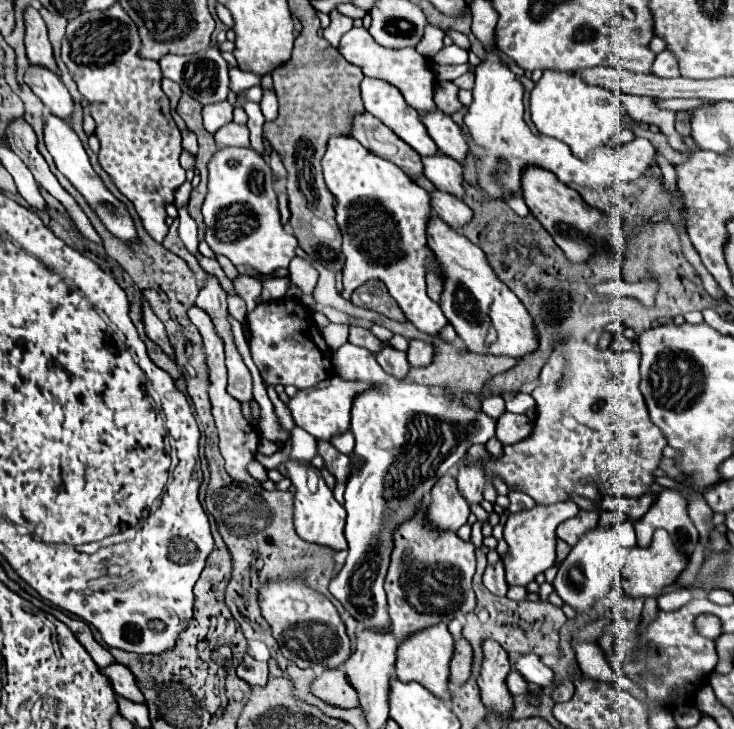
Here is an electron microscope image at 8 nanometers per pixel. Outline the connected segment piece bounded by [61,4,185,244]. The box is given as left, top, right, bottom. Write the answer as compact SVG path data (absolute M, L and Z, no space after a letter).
M119 4L109 10L85 12L69 22L67 34L63 38L61 60L69 68L81 96L89 102L89 114L95 120L95 136L99 138L99 164L111 176L113 184L119 188L127 200L133 202L143 228L155 242L163 242L167 236L167 212L165 206L175 202L175 190L185 182L185 170L179 164L181 156L181 132L173 120L169 98L161 90L161 68L153 60L139 58L141 40L135 22L123 12Z

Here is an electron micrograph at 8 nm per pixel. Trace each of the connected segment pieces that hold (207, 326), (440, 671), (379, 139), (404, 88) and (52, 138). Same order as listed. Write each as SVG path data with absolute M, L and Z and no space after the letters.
M189 308L187 312L189 320L197 326L201 338L203 338L203 348L205 348L205 356L207 356L207 368L209 368L209 400L211 400L211 412L213 412L213 418L215 418L215 426L217 426L217 434L219 434L219 452L225 460L225 470L229 472L229 476L233 476L235 480L243 480L247 484L253 484L253 486L259 486L257 480L253 480L245 466L255 460L255 454L257 454L257 446L259 446L259 434L257 430L243 418L241 414L241 404L231 398L227 394L227 370L225 370L225 354L223 354L223 344L221 344L221 338L215 334L213 330L213 324L209 320L209 316L199 310L199 308Z
M435 624L429 628L423 628L415 632L413 636L407 636L405 642L397 648L397 660L395 660L395 674L401 682L419 682L429 692L433 692L441 700L449 700L451 692L447 688L449 684L449 662L453 656L453 636L447 630L447 624Z
M369 112L353 114L349 136L359 140L369 152L379 154L381 158L397 164L405 174L417 174L417 176L423 174L421 156L411 146L407 146L401 138L397 138L395 132L391 132L373 114Z
M359 26L359 28L351 28L341 38L339 52L343 54L343 58L349 64L359 66L365 76L379 78L379 80L385 80L385 82L393 84L403 94L405 102L409 106L413 106L417 112L431 112L431 110L435 110L435 102L433 102L435 76L433 76L431 68L427 66L427 60L415 48L403 48L403 50L383 48L383 46L379 46L373 40L373 36L369 36L369 32L363 26Z
M47 112L45 114L45 126L43 126L43 140L45 140L45 146L47 146L49 154L55 160L57 170L83 194L83 198L89 202L89 206L95 210L95 214L101 218L101 222L107 226L107 230L111 234L115 234L117 238L125 240L125 242L137 240L137 232L135 232L135 226L133 226L131 216L127 214L127 208L103 186L101 178L91 168L89 156L87 156L81 140L77 138L77 134L69 126L69 122L65 122L65 120L61 120L61 118L57 118L57 116L53 116L53 114Z

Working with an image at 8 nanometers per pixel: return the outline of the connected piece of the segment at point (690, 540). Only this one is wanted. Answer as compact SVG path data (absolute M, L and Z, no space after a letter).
M661 490L647 514L635 520L633 528L637 532L639 546L649 546L657 528L665 528L673 544L687 554L691 554L699 542L699 532L687 514L687 500L679 490Z

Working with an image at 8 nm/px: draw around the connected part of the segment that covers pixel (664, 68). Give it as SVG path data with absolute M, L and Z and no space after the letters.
M663 50L663 52L657 54L657 58L655 58L653 68L651 68L651 74L653 74L653 76L659 76L659 78L677 78L677 76L679 76L677 58L675 58L669 50Z

